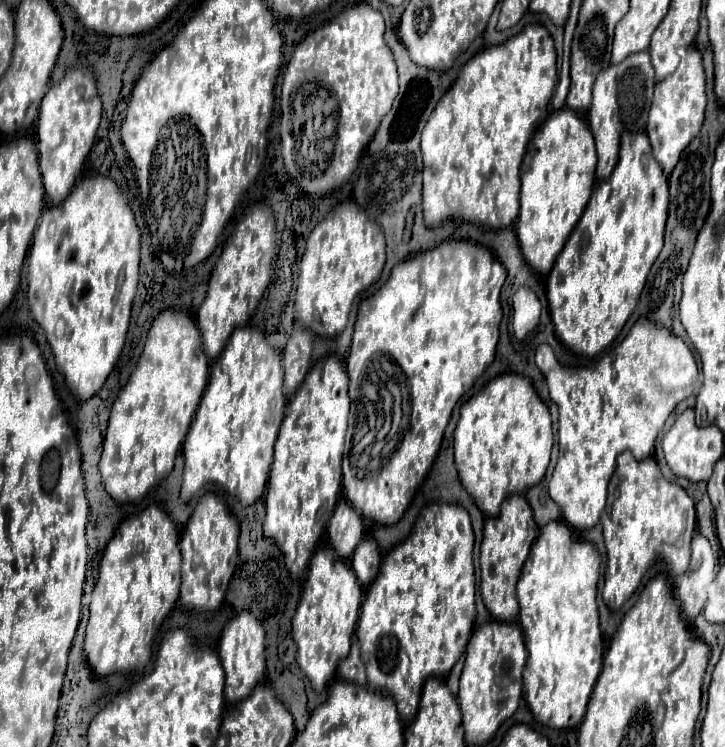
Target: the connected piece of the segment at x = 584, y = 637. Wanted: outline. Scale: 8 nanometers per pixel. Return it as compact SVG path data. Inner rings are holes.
M549 522L541 528L529 558L521 570L517 584L519 598L519 626L527 646L527 666L523 672L523 690L527 704L537 722L551 728L577 728L585 716L589 696L597 684L603 664L603 638L599 630L597 612L597 582L599 582L599 552L593 544L575 540L565 522Z

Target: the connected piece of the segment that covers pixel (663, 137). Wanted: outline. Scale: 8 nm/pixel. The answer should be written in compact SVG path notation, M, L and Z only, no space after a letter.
M689 48L683 54L683 60L679 68L667 76L661 84L655 86L655 96L653 96L653 106L649 112L647 120L647 138L653 148L653 156L663 168L663 172L671 174L675 164L679 162L679 156L691 144L691 140L699 134L699 128L703 124L703 114L705 114L705 72L701 64L701 54L697 48Z

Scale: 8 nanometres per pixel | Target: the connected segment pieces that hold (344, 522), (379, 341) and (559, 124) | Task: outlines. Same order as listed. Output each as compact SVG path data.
M339 500L333 518L329 520L327 534L331 548L335 548L335 554L341 560L349 560L351 552L355 552L359 540L363 538L363 520L345 500Z
M447 240L441 246L427 250L419 256L411 256L403 264L395 266L389 276L389 282L381 290L377 290L369 300L365 300L361 304L357 324L355 324L353 344L351 344L351 350L347 356L347 364L345 364L347 374L349 374L351 414L349 414L349 430L347 430L345 454L343 454L343 496L347 498L347 502L351 502L351 506L357 512L361 512L365 518L373 520L375 524L391 526L391 524L399 522L399 518L403 516L403 512L411 504L419 484L425 480L425 476L427 476L427 472L439 452L443 432L449 424L449 418L451 418L455 404L473 386L473 382L485 372L485 368L495 360L495 350L497 350L497 342L499 342L499 324L503 318L501 300L499 300L499 292L501 292L503 282L505 282L503 266L499 264L499 260L495 260L495 256L487 248L481 248L481 246L467 242L467 240L463 240L463 242Z
M569 108L549 114L531 142L521 174L521 210L517 218L517 238L527 264L547 276L555 266L567 236L579 222L595 186L595 142L587 120Z

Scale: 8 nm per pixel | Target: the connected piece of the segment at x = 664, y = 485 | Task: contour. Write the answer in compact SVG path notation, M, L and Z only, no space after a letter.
M623 452L617 462L615 478L623 478L625 482L613 482L607 496L607 508L601 516L603 524L603 538L607 548L607 570L605 570L605 586L603 586L603 600L615 612L619 610L639 588L647 568L653 566L657 560L671 560L671 578L675 580L687 570L691 558L691 538L697 530L697 516L695 504L687 496L687 492L679 484L671 484L663 478L657 462L653 458L635 460L631 452Z

